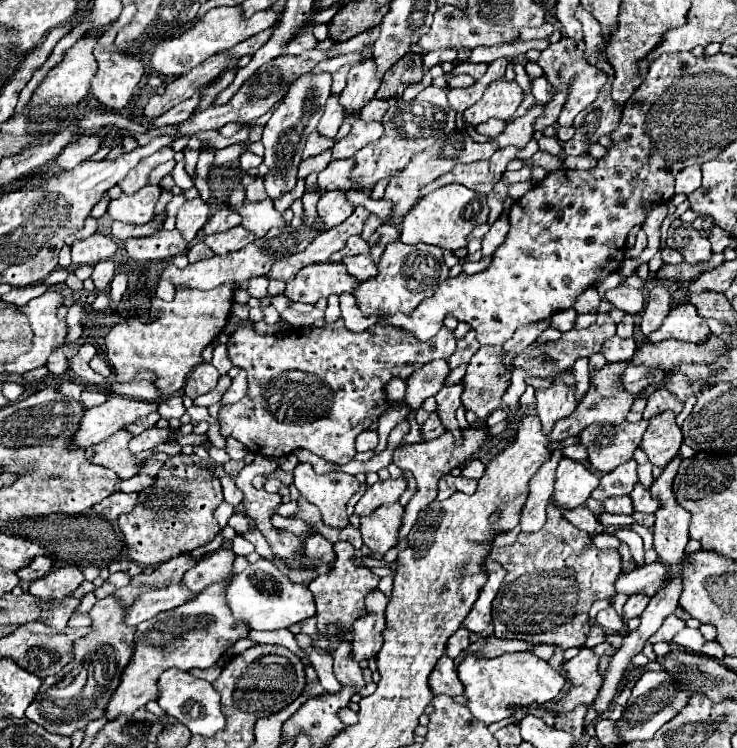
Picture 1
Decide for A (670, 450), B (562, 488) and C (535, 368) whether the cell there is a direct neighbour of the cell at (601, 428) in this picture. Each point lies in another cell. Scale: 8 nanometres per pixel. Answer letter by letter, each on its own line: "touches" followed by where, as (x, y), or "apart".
A: touches (643, 434)
B: touches (593, 470)
C: apart

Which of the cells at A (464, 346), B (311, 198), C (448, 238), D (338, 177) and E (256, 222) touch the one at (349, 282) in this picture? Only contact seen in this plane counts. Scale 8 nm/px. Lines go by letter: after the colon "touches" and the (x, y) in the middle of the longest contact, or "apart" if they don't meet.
A: apart
B: apart
C: apart
D: apart
E: apart

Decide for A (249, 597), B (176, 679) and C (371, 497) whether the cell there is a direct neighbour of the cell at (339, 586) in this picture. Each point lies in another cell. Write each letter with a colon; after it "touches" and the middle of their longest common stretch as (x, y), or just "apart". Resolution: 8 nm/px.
A: touches (313, 600)
B: apart
C: apart

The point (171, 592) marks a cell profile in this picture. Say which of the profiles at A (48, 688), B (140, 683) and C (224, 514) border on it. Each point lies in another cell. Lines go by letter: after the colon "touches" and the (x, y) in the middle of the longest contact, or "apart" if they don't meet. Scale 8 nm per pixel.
A: touches (125, 616)
B: touches (171, 609)
C: apart

